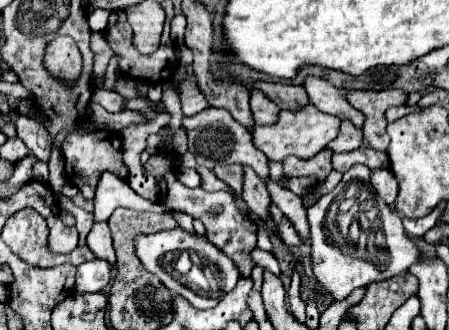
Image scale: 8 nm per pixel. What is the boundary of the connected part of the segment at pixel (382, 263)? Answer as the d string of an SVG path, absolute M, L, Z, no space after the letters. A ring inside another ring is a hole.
M355 164L343 174L343 180L331 194L321 196L311 208L307 208L311 226L311 260L317 286L319 290L329 292L335 300L347 298L359 286L369 286L403 274L423 258L419 246L403 230L401 216L387 208L387 202L379 198L369 180L371 170L363 164ZM341 214L349 216L345 224L339 222Z

